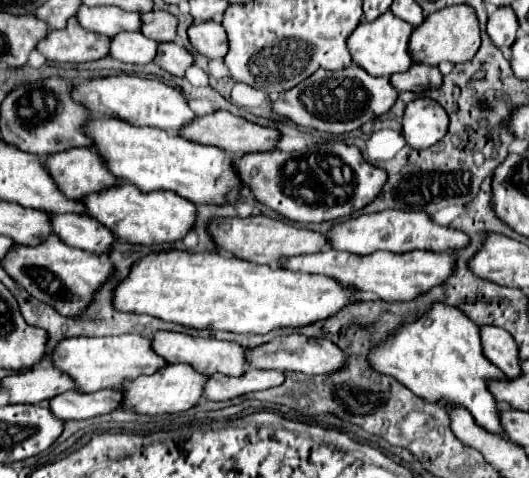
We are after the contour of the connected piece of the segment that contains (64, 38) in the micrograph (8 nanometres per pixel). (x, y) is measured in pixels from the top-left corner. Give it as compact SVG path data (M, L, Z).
M71 18L67 28L51 30L45 40L39 42L37 50L51 62L91 62L109 56L111 36L101 36L81 28L81 24Z

